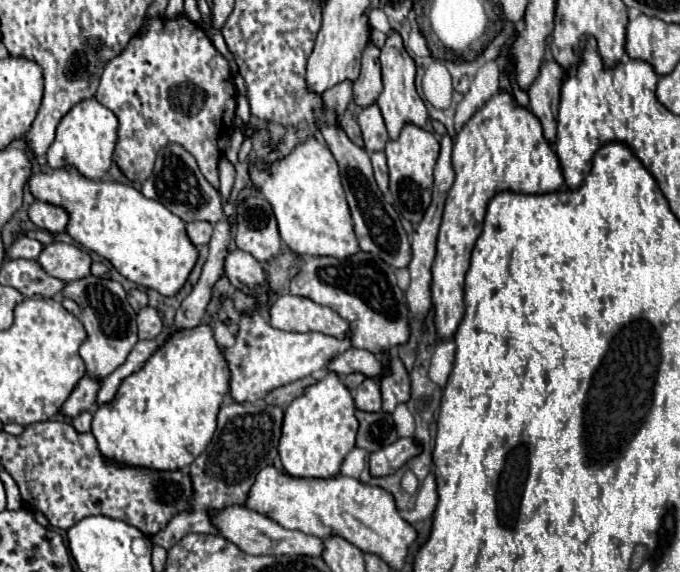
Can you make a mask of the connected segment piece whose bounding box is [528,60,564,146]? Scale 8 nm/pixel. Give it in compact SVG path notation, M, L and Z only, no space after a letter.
M546 60L540 68L538 78L528 90L530 112L540 120L544 130L544 140L554 146L556 140L556 120L558 120L558 102L560 102L560 84L562 68L554 60Z

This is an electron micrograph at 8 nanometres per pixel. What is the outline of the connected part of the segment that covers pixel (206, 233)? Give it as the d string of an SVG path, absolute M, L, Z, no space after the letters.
M188 222L186 232L188 232L188 238L194 246L208 244L212 238L212 226L208 222Z

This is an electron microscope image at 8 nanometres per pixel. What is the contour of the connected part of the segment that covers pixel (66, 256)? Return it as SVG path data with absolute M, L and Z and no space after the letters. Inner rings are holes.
M64 242L46 244L36 260L50 276L62 282L88 276L92 264L92 258L84 248L78 248L74 244L64 244Z

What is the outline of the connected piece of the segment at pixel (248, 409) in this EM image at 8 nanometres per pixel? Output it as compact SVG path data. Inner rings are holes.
M264 402L258 404L228 404L220 408L218 428L214 432L208 448L190 464L190 476L194 484L192 512L180 512L170 520L170 524L152 538L152 544L162 548L172 548L188 532L216 534L210 524L208 508L224 508L230 504L244 504L246 492L254 482L254 476L266 466L274 464L278 456L278 436L282 430L282 408ZM256 472L256 474L252 474Z

